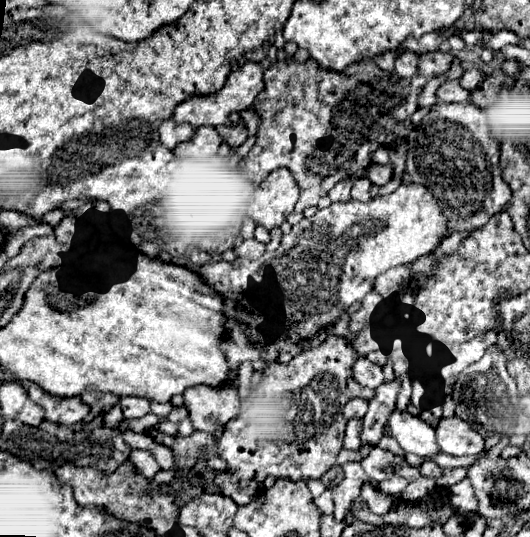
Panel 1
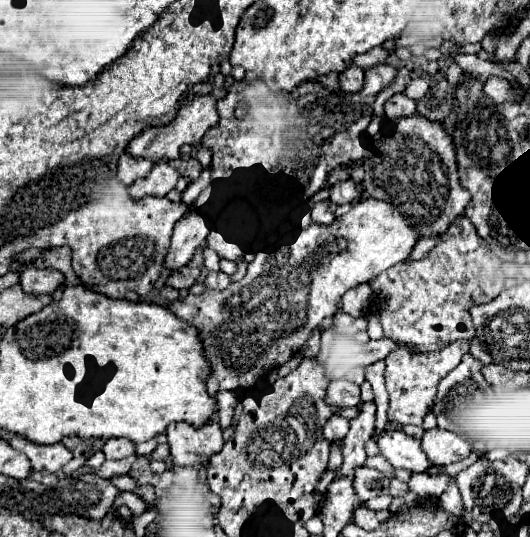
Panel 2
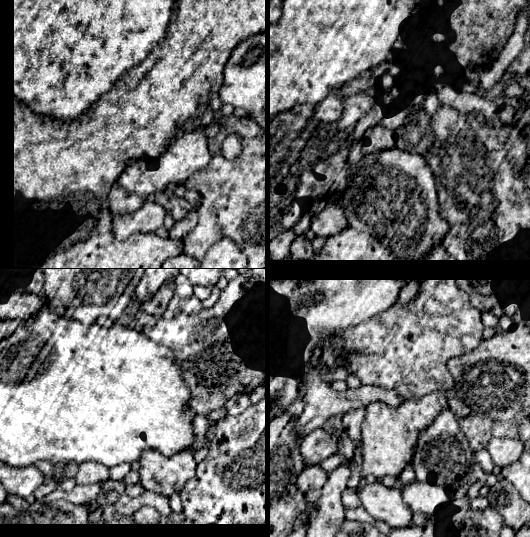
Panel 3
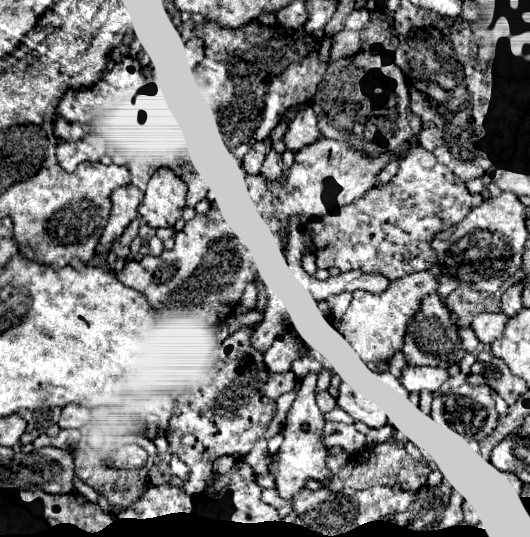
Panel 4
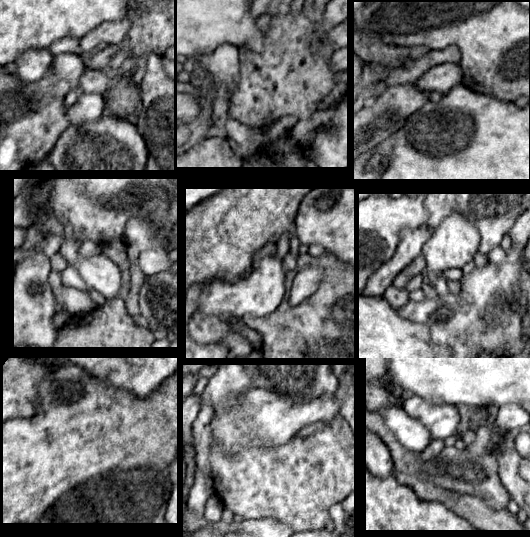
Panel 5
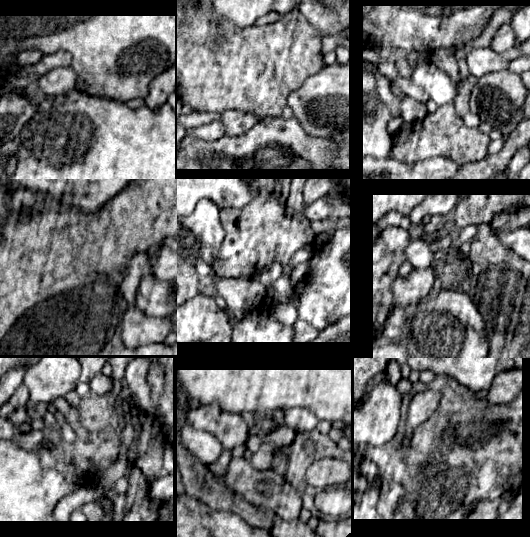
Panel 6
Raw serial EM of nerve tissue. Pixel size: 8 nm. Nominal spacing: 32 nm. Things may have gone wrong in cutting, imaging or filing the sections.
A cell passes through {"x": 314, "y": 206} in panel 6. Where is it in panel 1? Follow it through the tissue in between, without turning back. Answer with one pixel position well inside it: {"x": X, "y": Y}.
{"x": 355, "y": 408}

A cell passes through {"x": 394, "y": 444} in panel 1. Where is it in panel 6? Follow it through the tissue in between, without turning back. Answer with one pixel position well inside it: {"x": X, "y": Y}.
{"x": 409, "y": 87}

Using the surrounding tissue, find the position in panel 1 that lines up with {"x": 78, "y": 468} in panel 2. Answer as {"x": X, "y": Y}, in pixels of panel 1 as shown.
{"x": 94, "y": 423}

